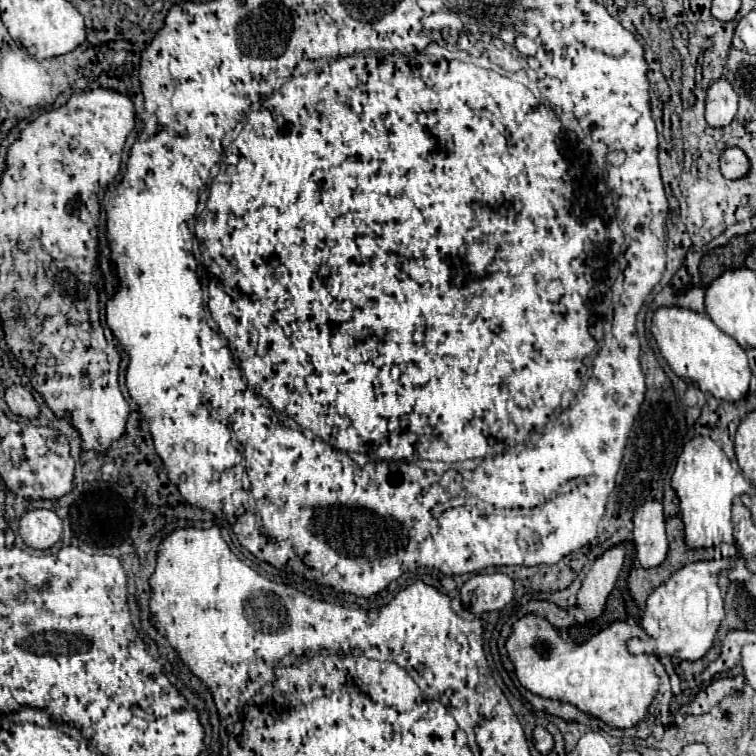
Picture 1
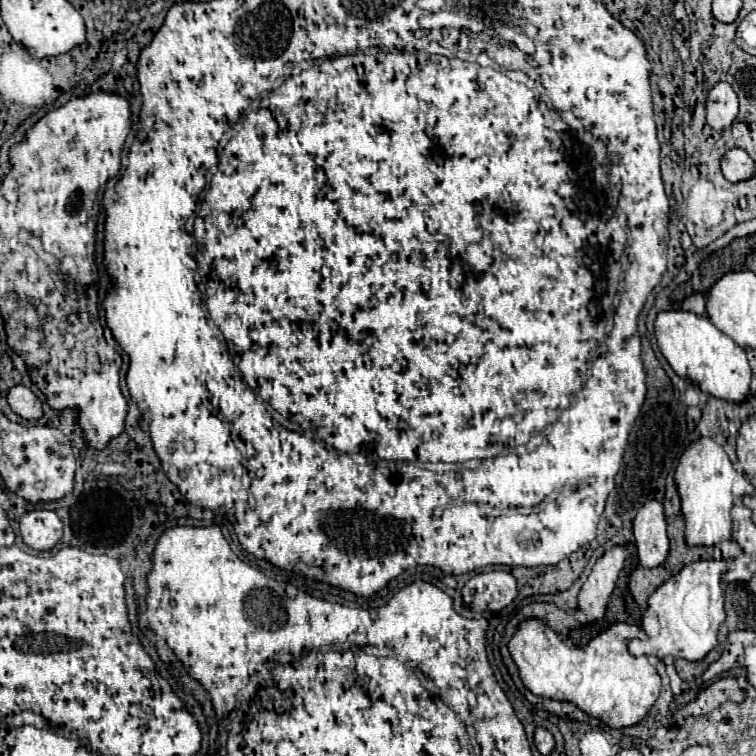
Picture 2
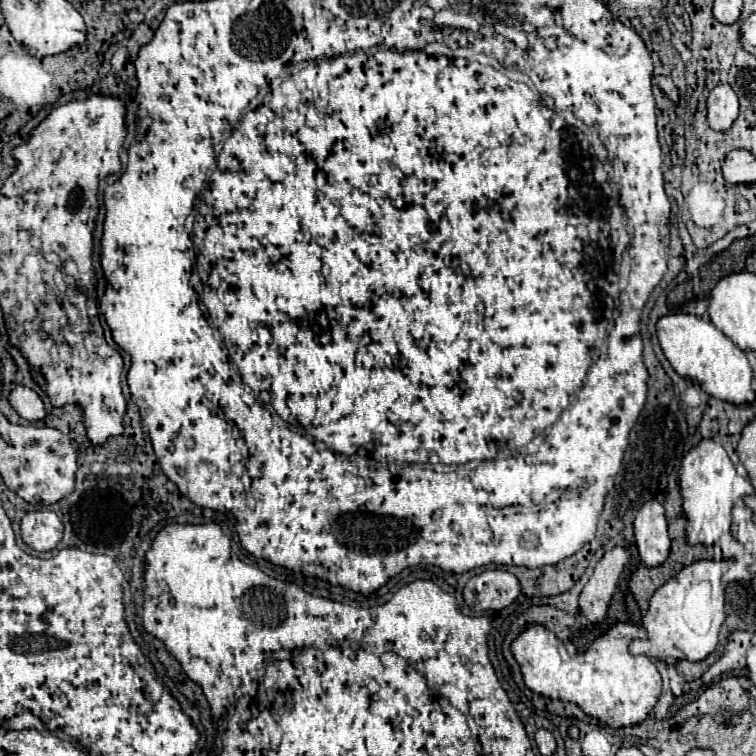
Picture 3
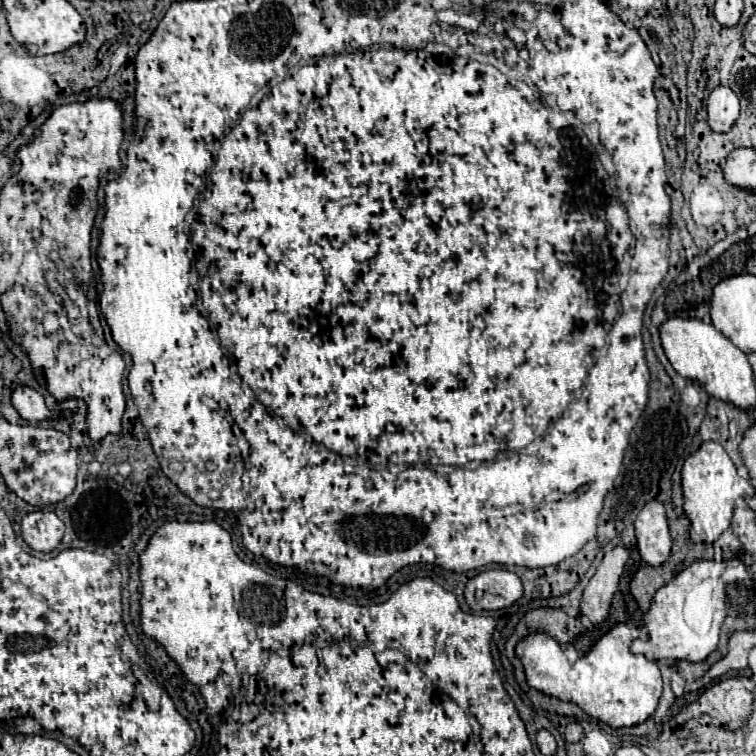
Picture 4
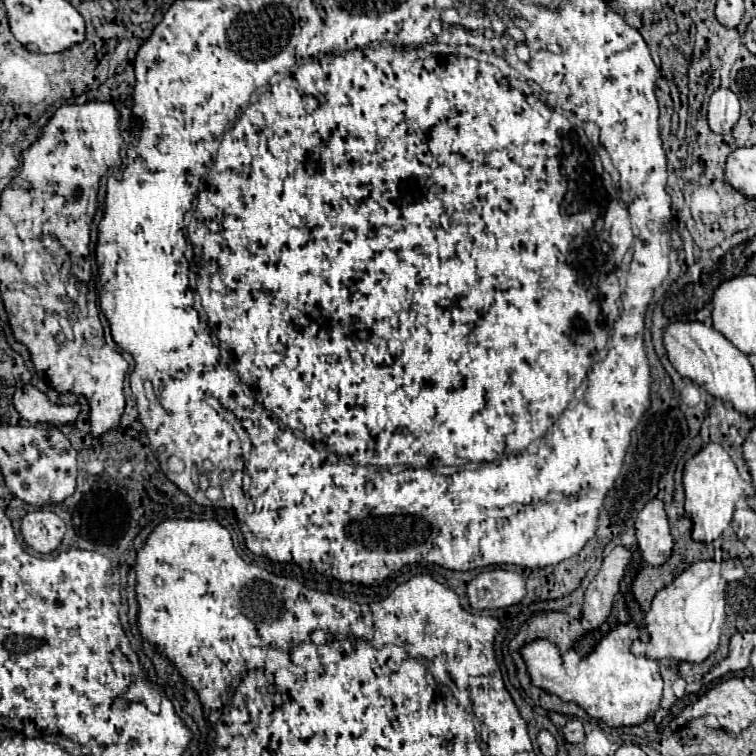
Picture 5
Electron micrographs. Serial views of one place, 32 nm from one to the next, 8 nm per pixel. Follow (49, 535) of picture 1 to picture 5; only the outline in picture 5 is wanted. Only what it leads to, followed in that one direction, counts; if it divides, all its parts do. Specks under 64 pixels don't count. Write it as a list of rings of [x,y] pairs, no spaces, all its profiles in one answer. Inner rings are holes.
[[[36,510],[36,512],[28,512],[22,518],[20,530],[24,542],[32,550],[40,554],[48,554],[60,546],[66,532],[66,524],[50,510]]]

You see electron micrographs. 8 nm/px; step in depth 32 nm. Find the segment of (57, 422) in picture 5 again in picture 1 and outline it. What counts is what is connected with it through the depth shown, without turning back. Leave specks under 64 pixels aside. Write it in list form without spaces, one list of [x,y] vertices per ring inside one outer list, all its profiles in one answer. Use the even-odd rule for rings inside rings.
[[[10,386],[8,390],[6,390],[6,404],[10,406],[10,410],[16,414],[16,416],[22,416],[22,418],[26,418],[26,420],[34,420],[34,418],[38,418],[38,414],[40,414],[40,406],[38,406],[38,402],[34,400],[34,396],[32,396],[32,392],[28,390],[28,388],[24,388],[24,386]]]

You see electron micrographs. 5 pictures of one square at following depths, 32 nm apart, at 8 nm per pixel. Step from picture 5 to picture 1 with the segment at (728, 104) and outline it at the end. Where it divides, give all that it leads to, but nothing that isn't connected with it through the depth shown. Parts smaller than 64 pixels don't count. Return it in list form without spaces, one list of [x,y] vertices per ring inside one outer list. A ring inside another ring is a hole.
[[[716,80],[706,94],[706,122],[712,128],[728,126],[738,112],[738,94],[726,80]]]

